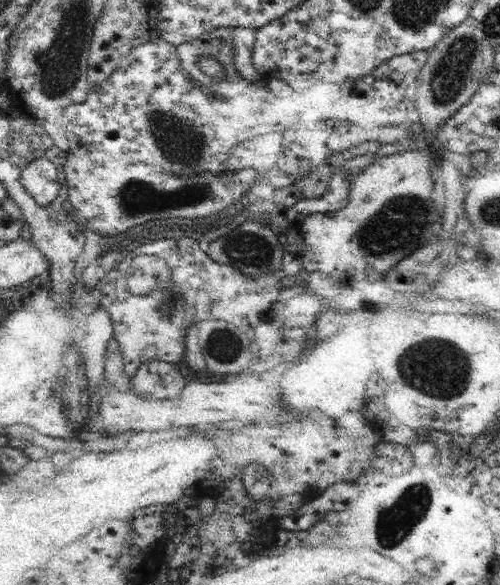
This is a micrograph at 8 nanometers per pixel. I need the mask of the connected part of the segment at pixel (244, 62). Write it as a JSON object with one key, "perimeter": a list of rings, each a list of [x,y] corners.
{"perimeter":[[[237,27],[233,32],[233,63],[236,72],[243,78],[260,83],[263,76],[256,70],[252,62],[254,43],[256,42],[255,28]]]}

